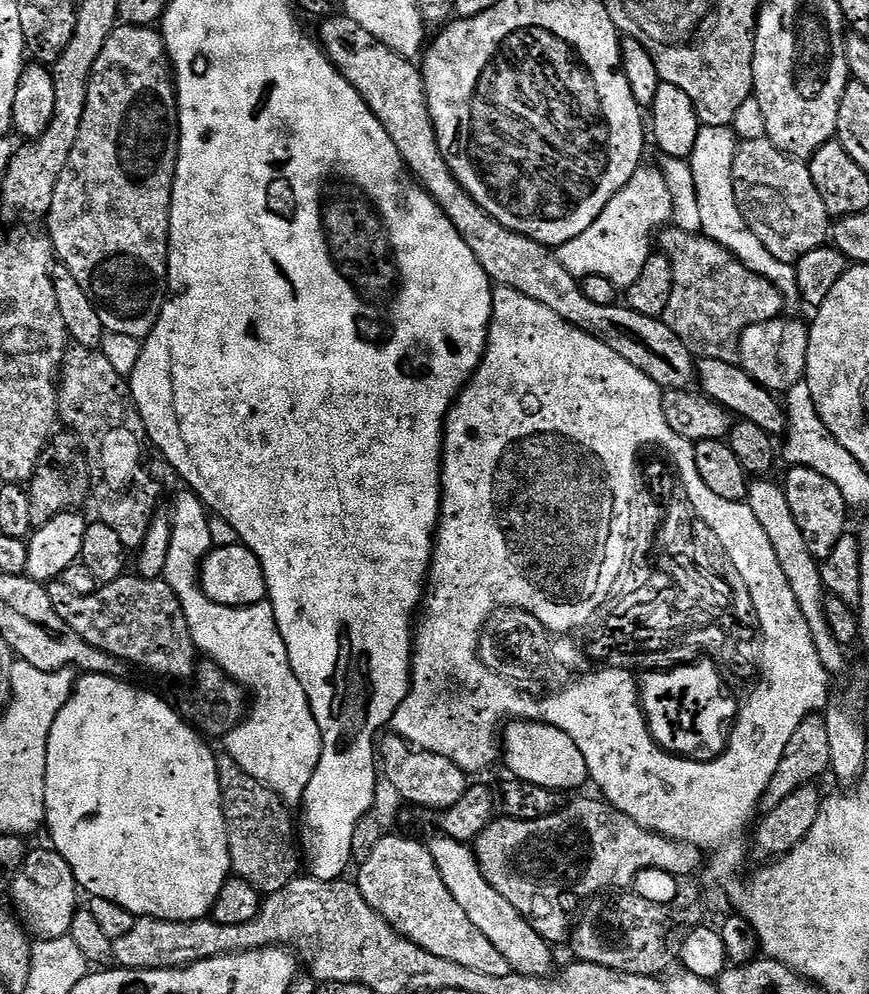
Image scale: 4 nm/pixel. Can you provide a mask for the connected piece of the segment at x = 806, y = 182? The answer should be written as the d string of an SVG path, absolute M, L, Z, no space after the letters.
M766 138L745 140L737 147L734 158L734 198L738 198L742 218L746 218L758 242L762 242L762 246L766 246L766 250L770 250L770 254L782 262L795 265L797 260L810 254L810 250L821 247L829 239L830 217L822 202L822 194L818 194L818 186L814 186L807 163L779 152Z

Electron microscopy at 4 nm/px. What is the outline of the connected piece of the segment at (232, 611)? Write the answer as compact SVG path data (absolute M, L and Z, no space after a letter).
M183 491L177 494L176 505L170 511L170 550L162 578L174 590L178 602L182 602L186 626L190 626L190 638L194 638L197 653L205 652L208 655L205 657L250 697L246 718L223 737L223 751L241 764L250 778L258 778L258 782L270 786L285 804L303 805L306 786L310 786L310 777L318 770L318 758L322 758L322 730L314 720L306 690L302 690L302 682L298 682L298 674L290 666L290 654L286 654L286 642L282 642L271 603L231 608L206 598L200 589L200 565L214 547L210 538L210 512L195 492Z

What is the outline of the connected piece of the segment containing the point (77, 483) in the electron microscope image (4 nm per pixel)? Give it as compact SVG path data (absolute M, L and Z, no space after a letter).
M64 430L49 439L48 447L38 458L36 472L27 485L30 500L30 522L39 526L50 522L58 514L79 509L84 499L89 499L92 478L88 474L88 462L84 458L79 440Z

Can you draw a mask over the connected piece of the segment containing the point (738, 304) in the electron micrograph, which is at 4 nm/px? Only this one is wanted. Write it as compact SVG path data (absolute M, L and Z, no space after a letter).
M669 226L658 236L659 251L667 256L674 270L674 290L670 290L670 306L666 306L662 319L670 326L670 330L674 330L674 334L678 334L678 338L692 351L693 356L700 360L735 361L740 351L740 336L746 326L781 319L784 296L780 292L783 291L766 278L751 272L737 256L718 246L718 242L695 231L683 232L676 227Z

